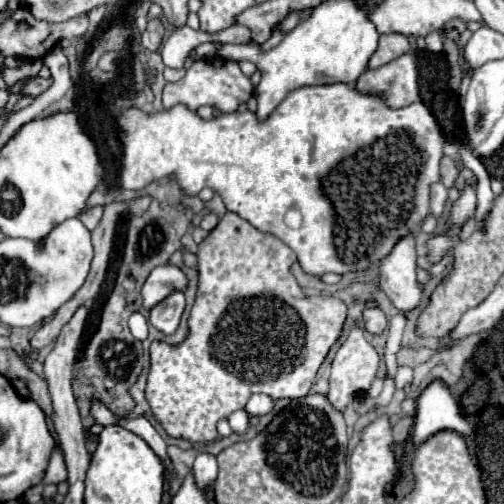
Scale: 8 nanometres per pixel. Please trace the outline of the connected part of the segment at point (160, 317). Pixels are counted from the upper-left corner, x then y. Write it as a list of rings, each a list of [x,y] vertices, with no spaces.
[[[176,291],[150,311],[150,325],[162,331],[164,335],[172,335],[178,329],[182,311],[184,311],[184,295]]]

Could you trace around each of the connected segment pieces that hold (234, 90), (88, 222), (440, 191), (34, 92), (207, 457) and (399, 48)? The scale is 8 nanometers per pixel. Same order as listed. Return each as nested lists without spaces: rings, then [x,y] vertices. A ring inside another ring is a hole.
[[[200,59],[196,63],[192,63],[190,69],[186,69],[186,75],[176,81],[176,83],[166,83],[164,87],[164,109],[174,107],[176,103],[184,103],[186,107],[192,107],[192,111],[196,111],[202,105],[212,105],[222,113],[234,113],[238,109],[240,103],[246,103],[252,97],[252,83],[250,79],[240,71],[236,61],[230,59]]]
[[[90,207],[86,213],[80,215],[80,221],[92,231],[92,229],[98,225],[100,217],[102,217],[102,207]]]
[[[434,183],[430,187],[430,203],[432,203],[432,213],[436,217],[442,217],[444,215],[444,205],[446,205],[446,199],[448,199],[448,189],[442,185],[442,183]]]
[[[32,77],[32,79],[28,79],[28,81],[20,87],[20,93],[22,93],[22,95],[30,95],[30,97],[38,97],[38,95],[42,95],[50,85],[52,85],[52,79]]]
[[[200,453],[194,461],[194,469],[192,473],[196,475],[196,483],[200,483],[200,487],[208,487],[208,483],[214,485],[216,475],[218,475],[218,465],[216,465],[216,457],[210,453]]]
[[[392,33],[392,35],[382,35],[382,37],[380,37],[380,45],[378,45],[378,51],[376,51],[376,55],[372,55],[368,67],[370,67],[370,69],[378,69],[378,67],[382,67],[382,65],[386,65],[386,63],[398,59],[400,55],[404,55],[404,53],[408,53],[408,51],[410,51],[408,37],[396,35],[396,33]]]

